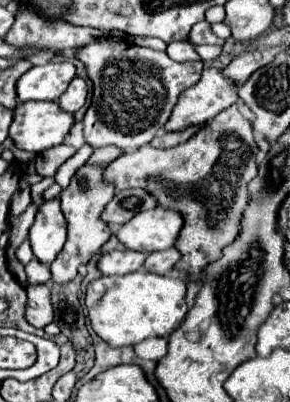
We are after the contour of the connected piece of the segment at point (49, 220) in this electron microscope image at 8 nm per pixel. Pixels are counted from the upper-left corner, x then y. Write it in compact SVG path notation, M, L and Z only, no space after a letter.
M59 199L43 201L43 205L35 215L35 223L29 229L31 249L33 255L39 259L39 263L51 265L55 261L55 257L63 249L65 233L67 233L67 225L59 209Z

